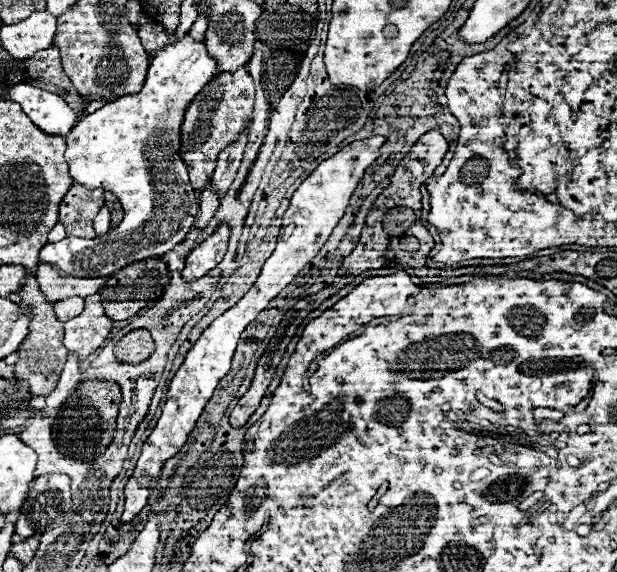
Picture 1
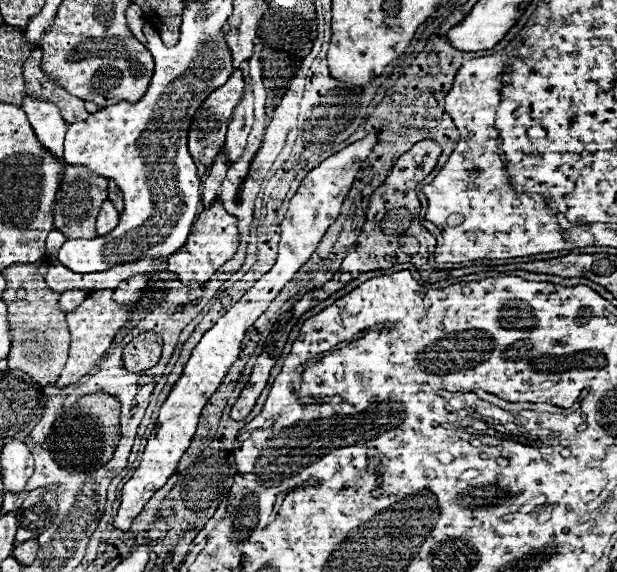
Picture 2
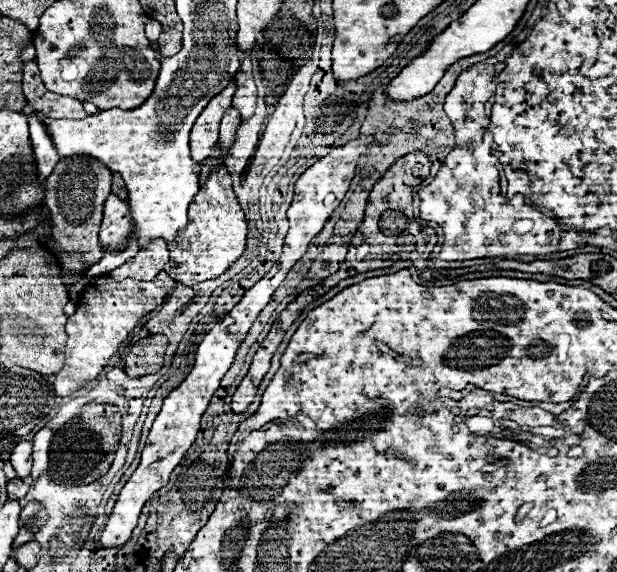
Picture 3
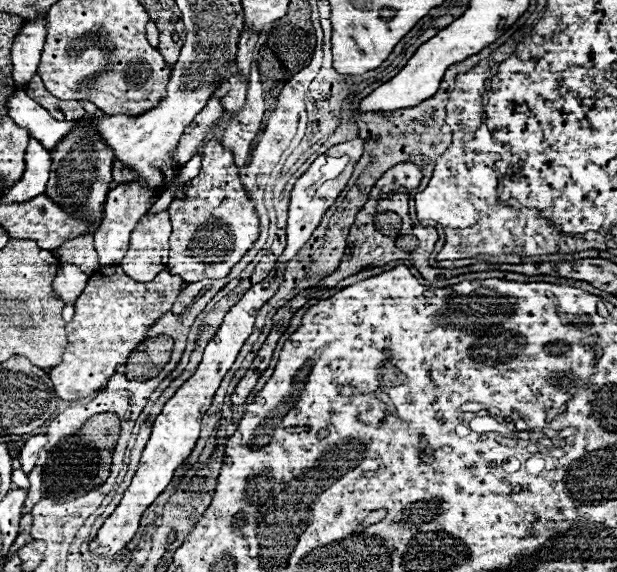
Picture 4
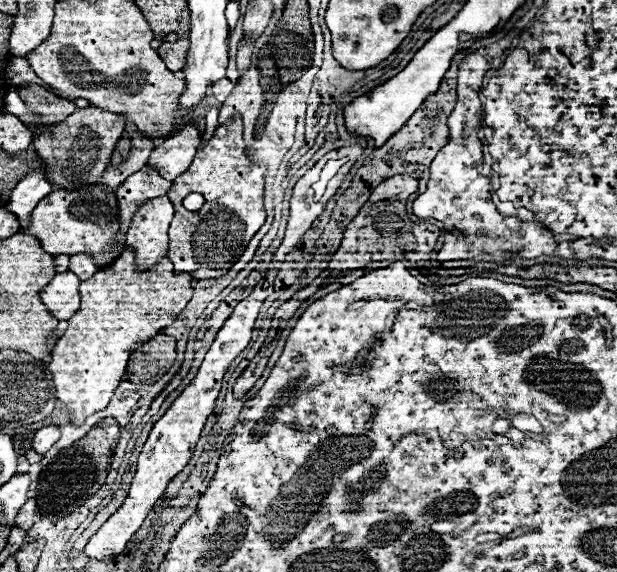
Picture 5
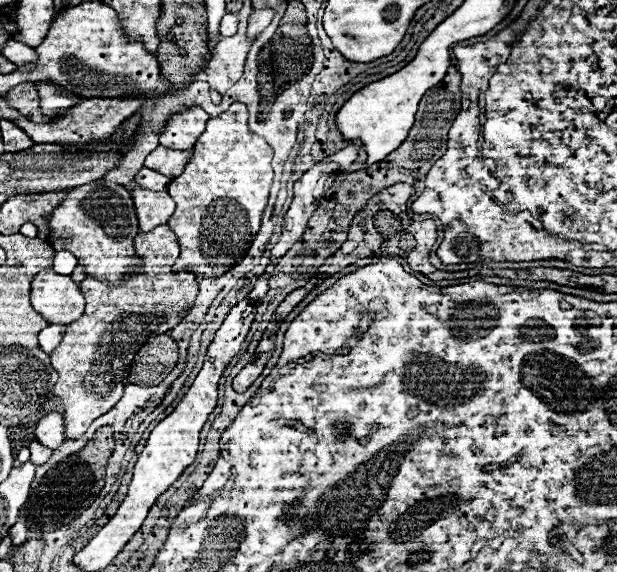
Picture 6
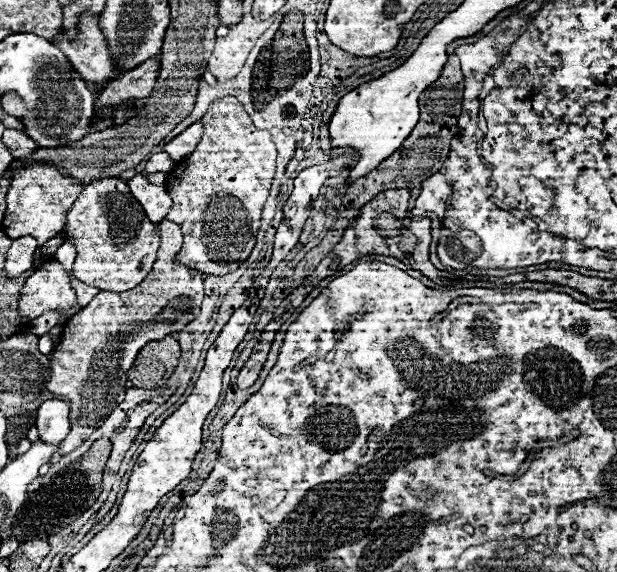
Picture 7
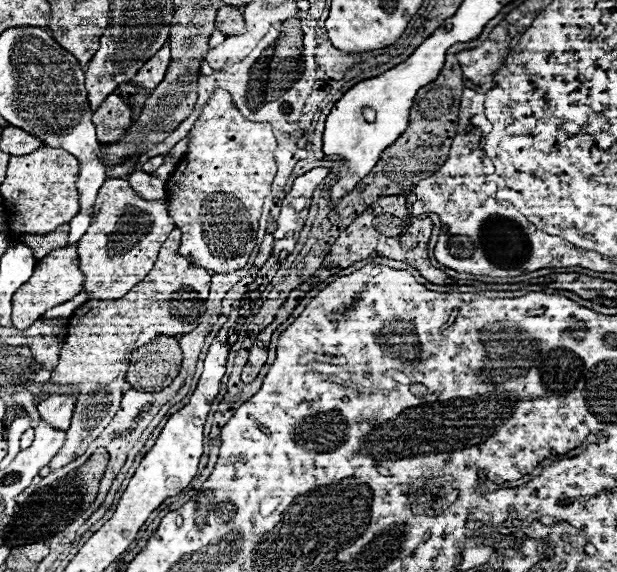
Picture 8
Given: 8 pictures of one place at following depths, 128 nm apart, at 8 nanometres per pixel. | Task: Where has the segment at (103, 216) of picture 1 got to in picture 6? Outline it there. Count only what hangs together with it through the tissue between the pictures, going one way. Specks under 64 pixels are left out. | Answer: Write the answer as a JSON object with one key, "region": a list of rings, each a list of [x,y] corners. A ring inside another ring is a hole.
{"region":[[[142,168],[134,178],[134,184],[144,186],[144,190],[164,190],[166,192],[168,182],[170,182],[170,178],[162,176],[160,172],[154,172],[150,168]]]}

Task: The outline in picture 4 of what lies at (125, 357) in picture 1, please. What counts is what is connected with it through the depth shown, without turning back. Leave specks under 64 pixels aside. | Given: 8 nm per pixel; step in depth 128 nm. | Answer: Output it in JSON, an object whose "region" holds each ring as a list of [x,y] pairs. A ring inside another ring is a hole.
{"region":[[[168,336],[146,338],[128,356],[126,378],[144,382],[144,380],[150,380],[150,378],[158,376],[158,372],[170,360],[170,354],[172,354],[172,338],[168,338]]]}

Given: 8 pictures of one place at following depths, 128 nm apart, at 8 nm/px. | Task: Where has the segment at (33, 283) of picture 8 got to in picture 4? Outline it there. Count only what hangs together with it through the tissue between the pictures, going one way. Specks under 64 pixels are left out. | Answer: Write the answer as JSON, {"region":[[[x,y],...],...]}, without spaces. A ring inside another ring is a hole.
{"region":[[[60,264],[60,270],[54,280],[54,290],[60,300],[66,304],[74,304],[80,296],[80,290],[84,290],[84,282],[88,282],[88,276],[72,264]]]}

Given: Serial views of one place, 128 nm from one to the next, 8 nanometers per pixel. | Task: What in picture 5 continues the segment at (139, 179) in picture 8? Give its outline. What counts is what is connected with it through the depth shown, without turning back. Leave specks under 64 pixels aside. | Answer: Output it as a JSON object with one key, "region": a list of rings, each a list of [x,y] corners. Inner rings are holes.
{"region":[[[168,196],[154,198],[138,208],[126,232],[126,246],[134,250],[138,272],[150,272],[168,254],[168,226],[172,216],[174,206]]]}

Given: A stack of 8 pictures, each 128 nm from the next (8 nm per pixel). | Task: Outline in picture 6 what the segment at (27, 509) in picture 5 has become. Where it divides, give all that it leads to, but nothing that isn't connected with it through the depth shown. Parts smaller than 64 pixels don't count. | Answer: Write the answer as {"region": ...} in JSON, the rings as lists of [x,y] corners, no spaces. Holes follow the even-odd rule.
{"region":[[[18,518],[18,522],[16,522],[16,524],[12,526],[12,530],[10,530],[10,536],[12,536],[14,546],[20,546],[20,544],[26,540],[26,534],[28,534],[26,518]]]}

